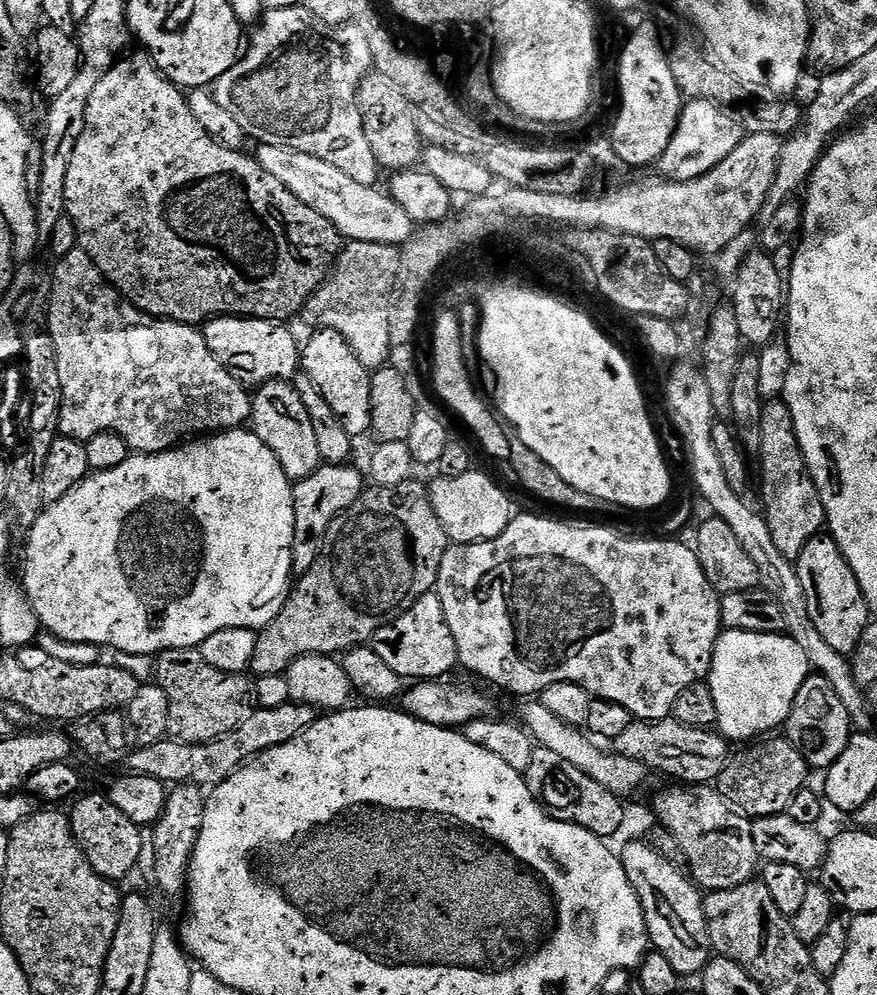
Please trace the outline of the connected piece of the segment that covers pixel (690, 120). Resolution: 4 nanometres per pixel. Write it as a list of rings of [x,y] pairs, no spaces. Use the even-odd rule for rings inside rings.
[[[688,100],[681,107],[670,144],[658,161],[658,169],[664,175],[661,177],[665,181],[681,184],[714,170],[714,166],[730,158],[732,151],[740,144],[742,131],[728,115],[725,109],[705,100]]]

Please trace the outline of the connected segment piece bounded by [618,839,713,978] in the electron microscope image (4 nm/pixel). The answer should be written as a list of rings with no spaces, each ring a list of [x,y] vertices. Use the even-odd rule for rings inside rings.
[[[643,839],[628,844],[618,852],[626,878],[636,892],[644,911],[651,947],[667,958],[681,978],[703,973],[713,955],[704,917],[704,901],[699,887],[681,869],[670,866]],[[685,876],[685,877],[684,877]]]

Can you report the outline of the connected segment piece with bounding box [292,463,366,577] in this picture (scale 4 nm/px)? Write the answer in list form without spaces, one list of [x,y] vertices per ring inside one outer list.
[[[324,464],[305,480],[295,481],[292,489],[294,498],[294,546],[292,547],[292,571],[302,577],[314,566],[320,553],[322,537],[329,526],[366,490],[363,471],[347,464]]]

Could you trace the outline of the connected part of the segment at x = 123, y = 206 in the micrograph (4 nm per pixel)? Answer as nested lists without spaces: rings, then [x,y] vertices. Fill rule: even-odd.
[[[139,55],[132,56],[129,60],[121,59],[113,64],[102,82],[98,82],[86,106],[84,129],[72,151],[66,174],[64,210],[77,231],[79,248],[90,254],[94,266],[98,266],[108,283],[124,299],[129,300],[139,312],[155,316],[157,320],[173,320],[179,324],[200,326],[213,316],[246,316],[253,320],[277,322],[291,321],[291,316],[299,317],[303,313],[305,302],[323,286],[340,256],[342,237],[339,230],[318,214],[318,211],[300,202],[277,178],[268,174],[255,155],[248,153],[247,156],[247,151],[228,148],[213,138],[202,126],[202,122],[194,118],[187,95],[161,74],[151,56]]]

